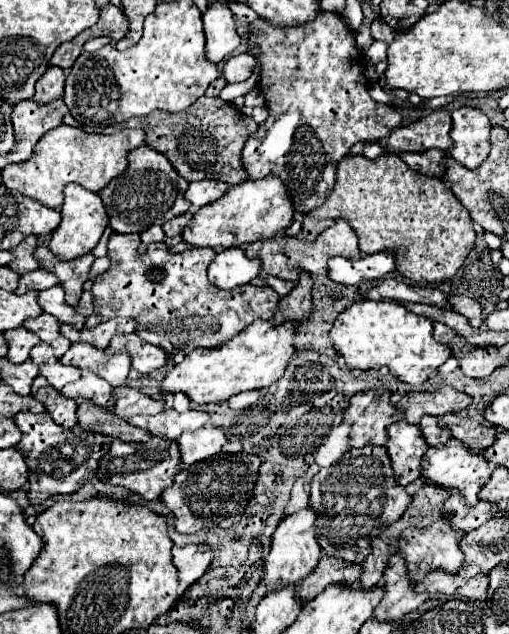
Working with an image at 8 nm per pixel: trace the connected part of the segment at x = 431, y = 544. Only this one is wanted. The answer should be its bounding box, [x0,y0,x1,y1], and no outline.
[399,520,463,582]

